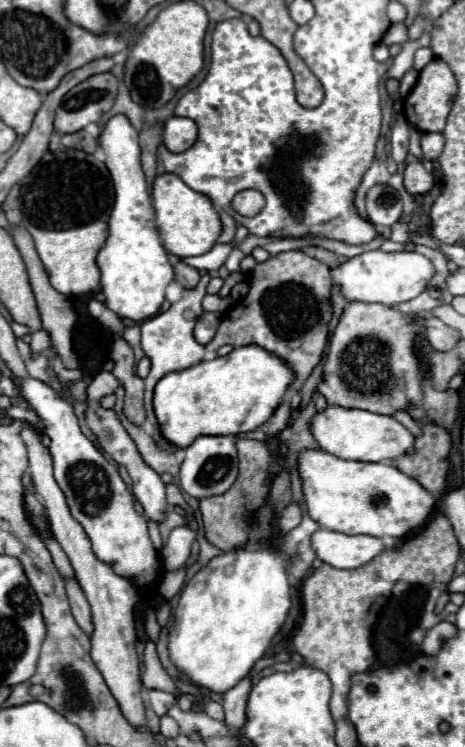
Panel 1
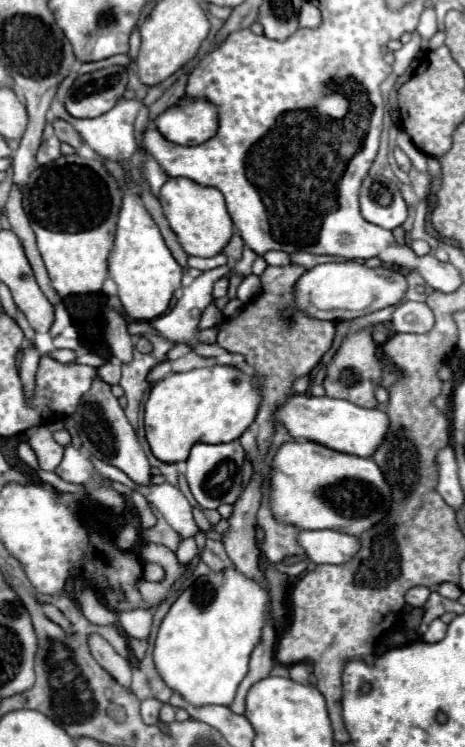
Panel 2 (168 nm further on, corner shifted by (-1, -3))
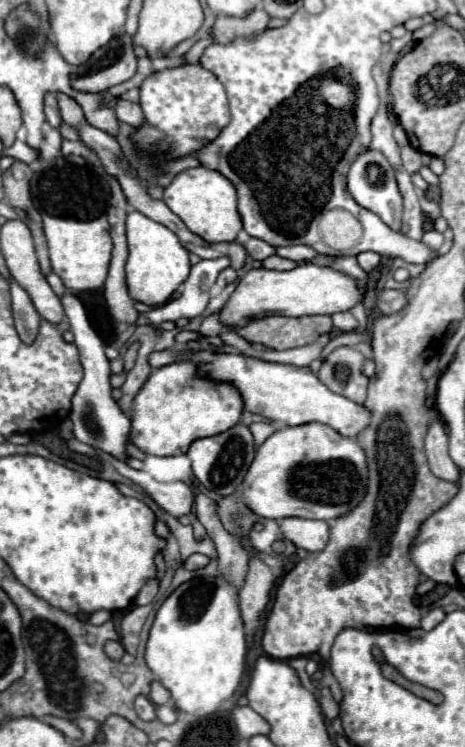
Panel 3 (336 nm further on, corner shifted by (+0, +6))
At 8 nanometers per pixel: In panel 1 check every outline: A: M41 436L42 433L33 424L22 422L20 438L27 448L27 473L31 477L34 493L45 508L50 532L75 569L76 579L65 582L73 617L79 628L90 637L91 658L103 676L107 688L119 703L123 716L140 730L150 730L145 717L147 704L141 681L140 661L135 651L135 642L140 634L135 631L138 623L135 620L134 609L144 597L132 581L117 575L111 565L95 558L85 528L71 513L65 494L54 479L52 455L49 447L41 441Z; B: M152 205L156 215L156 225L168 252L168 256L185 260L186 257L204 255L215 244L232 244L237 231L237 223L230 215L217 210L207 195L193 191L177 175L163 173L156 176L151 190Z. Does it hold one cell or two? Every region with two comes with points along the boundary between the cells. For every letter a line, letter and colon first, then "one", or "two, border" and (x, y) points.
A: two, border (76, 579), (82, 588), (82, 593), (87, 599), (90, 609), (93, 626), (91, 637)
B: two, border (219, 211), (222, 229), (218, 235), (218, 241)

